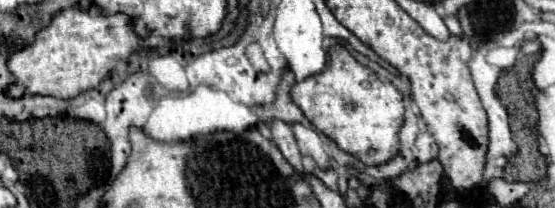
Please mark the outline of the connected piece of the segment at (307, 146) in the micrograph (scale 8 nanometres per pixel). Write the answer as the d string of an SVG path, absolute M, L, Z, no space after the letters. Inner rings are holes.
M302 124L292 126L292 130L294 130L294 136L298 140L300 152L304 156L310 156L320 170L330 170L330 156L326 154L326 146L324 146L322 138L318 136L318 132L312 128L306 128Z

